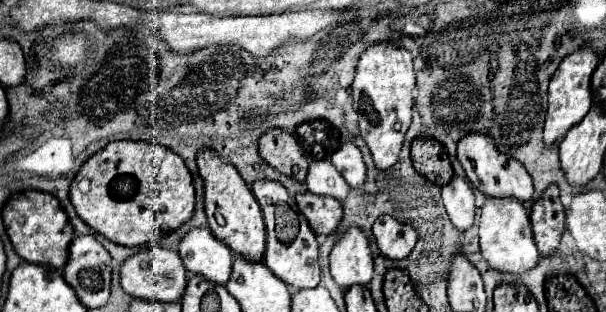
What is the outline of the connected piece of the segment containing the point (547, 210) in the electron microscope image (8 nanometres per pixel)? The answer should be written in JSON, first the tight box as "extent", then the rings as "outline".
{"extent":[530,185,564,253],"outline":[[[550,185],[532,205],[530,223],[540,253],[550,253],[558,247],[564,233],[564,207],[558,197],[558,187]]]}

